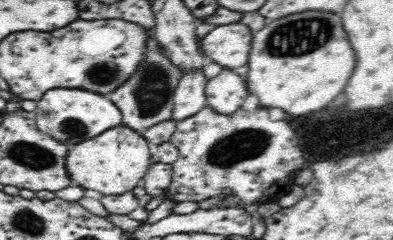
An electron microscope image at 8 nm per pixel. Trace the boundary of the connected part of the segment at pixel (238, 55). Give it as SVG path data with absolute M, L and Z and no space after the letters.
M242 22L215 26L198 47L207 62L218 63L223 68L235 70L248 63L253 33Z

